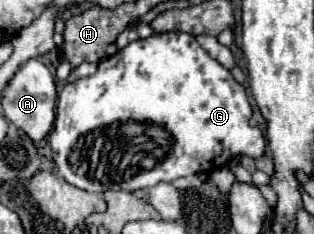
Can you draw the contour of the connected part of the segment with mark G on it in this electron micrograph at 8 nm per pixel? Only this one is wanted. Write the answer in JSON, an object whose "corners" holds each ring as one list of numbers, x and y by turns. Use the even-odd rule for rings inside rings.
{"corners":[[163,32,127,44,127,48,101,60,93,76,67,84,59,94,57,118,47,140,55,166,69,184,99,194,111,188,133,192,181,176,209,174,237,156,251,156,253,160,263,156,265,138,259,128,249,126,251,114,245,88,191,34]]}

